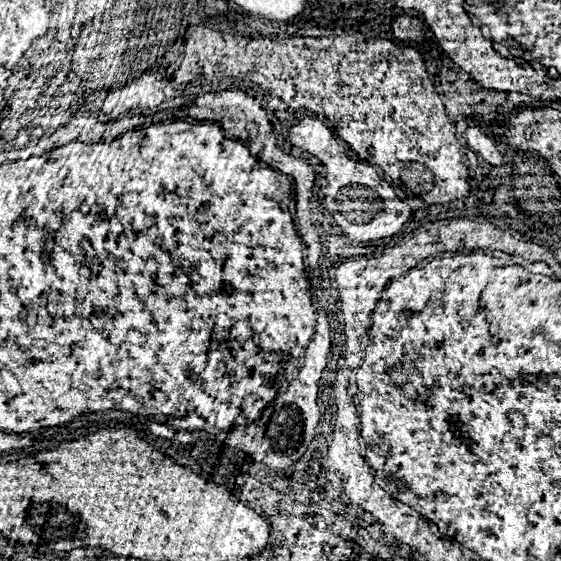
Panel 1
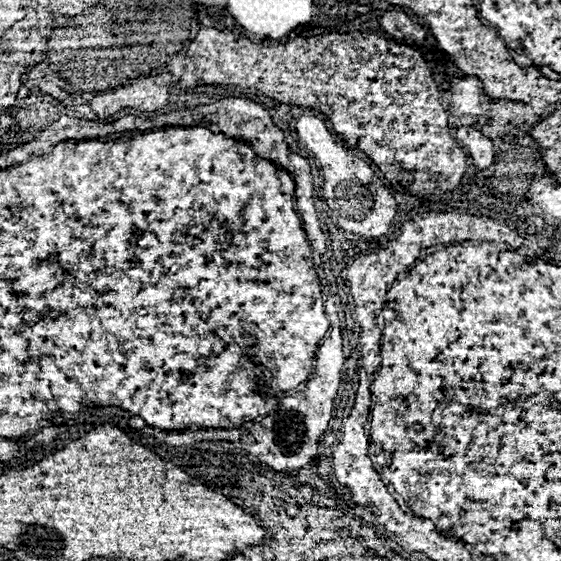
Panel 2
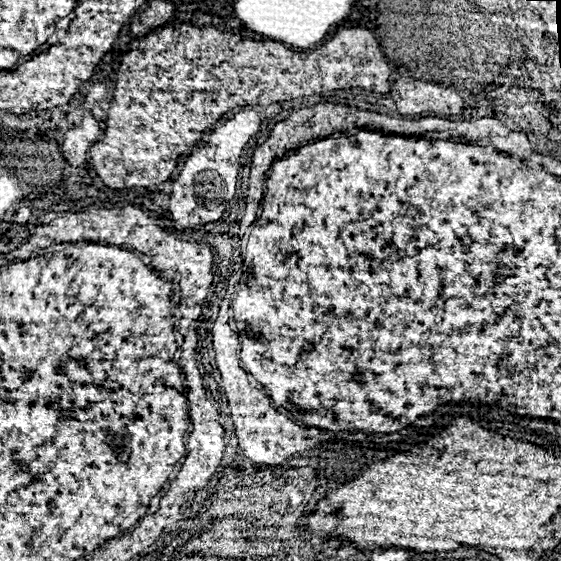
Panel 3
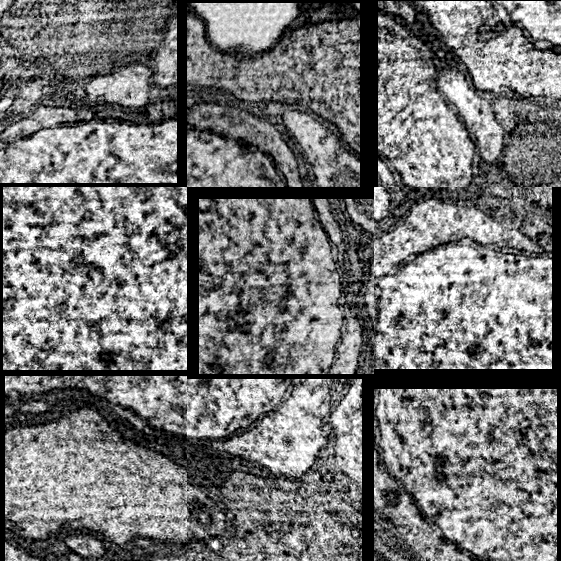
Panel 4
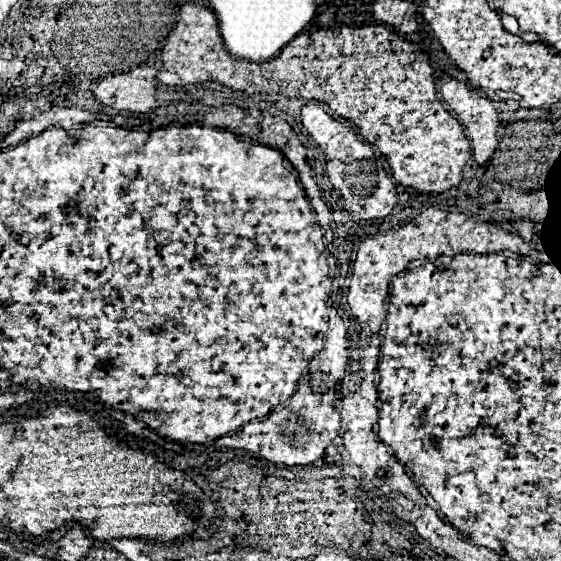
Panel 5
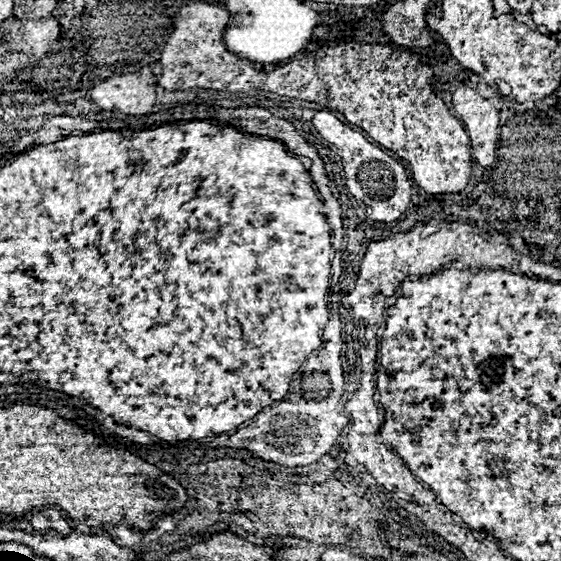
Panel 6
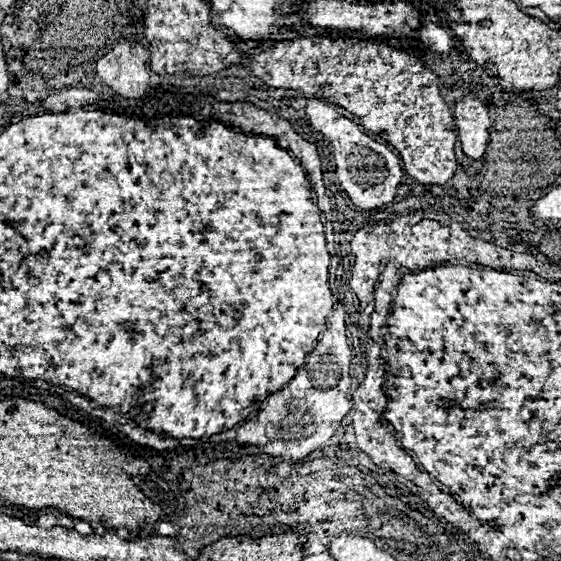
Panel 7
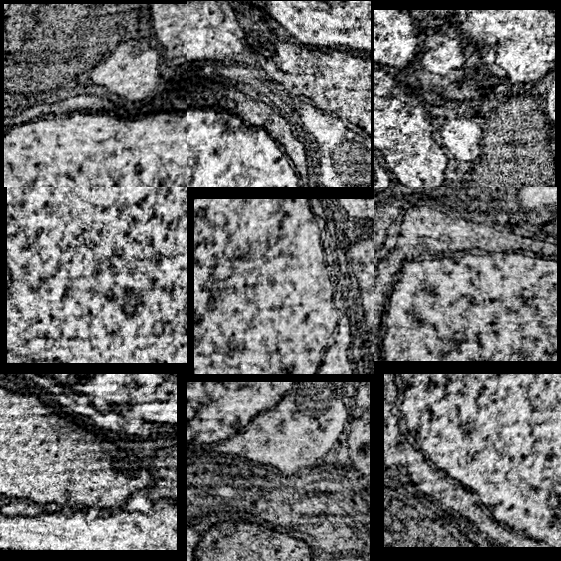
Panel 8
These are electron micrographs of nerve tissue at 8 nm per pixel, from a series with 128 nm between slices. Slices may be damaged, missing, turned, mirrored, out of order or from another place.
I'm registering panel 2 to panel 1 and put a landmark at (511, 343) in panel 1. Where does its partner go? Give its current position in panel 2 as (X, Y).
(525, 330)

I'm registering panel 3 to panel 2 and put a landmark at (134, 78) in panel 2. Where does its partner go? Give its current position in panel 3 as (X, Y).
(427, 85)

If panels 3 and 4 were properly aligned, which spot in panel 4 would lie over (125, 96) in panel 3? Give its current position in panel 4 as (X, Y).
(431, 89)

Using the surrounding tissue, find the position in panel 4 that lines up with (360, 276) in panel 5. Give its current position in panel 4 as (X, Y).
(373, 288)

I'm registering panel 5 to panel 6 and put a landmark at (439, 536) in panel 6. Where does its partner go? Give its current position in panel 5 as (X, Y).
(436, 534)

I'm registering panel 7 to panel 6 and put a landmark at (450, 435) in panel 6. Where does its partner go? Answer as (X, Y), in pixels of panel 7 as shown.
(454, 427)

